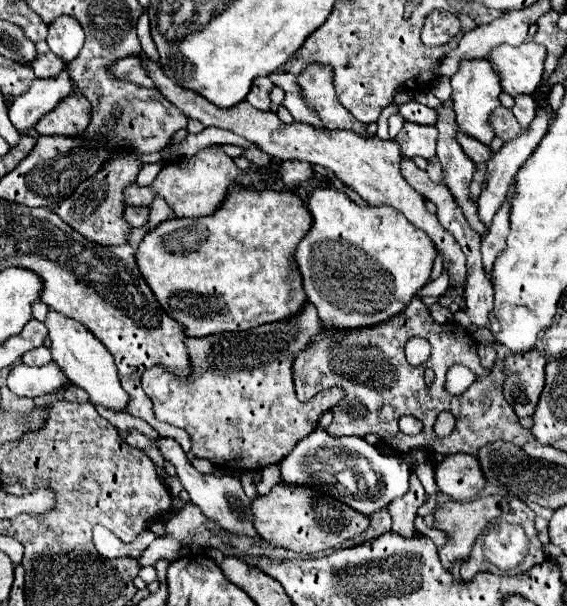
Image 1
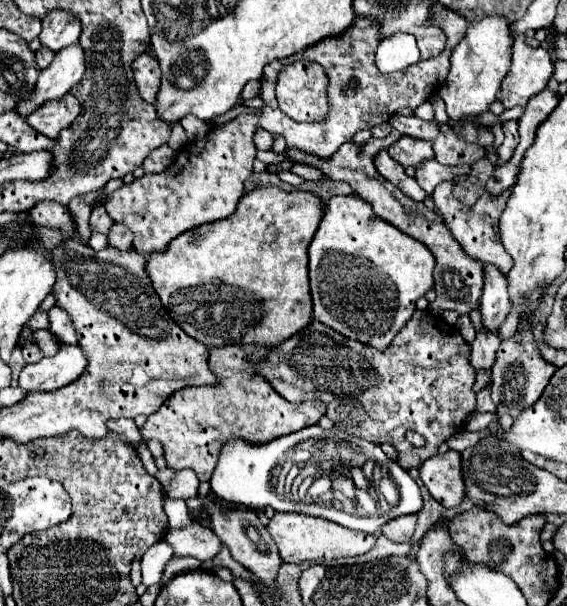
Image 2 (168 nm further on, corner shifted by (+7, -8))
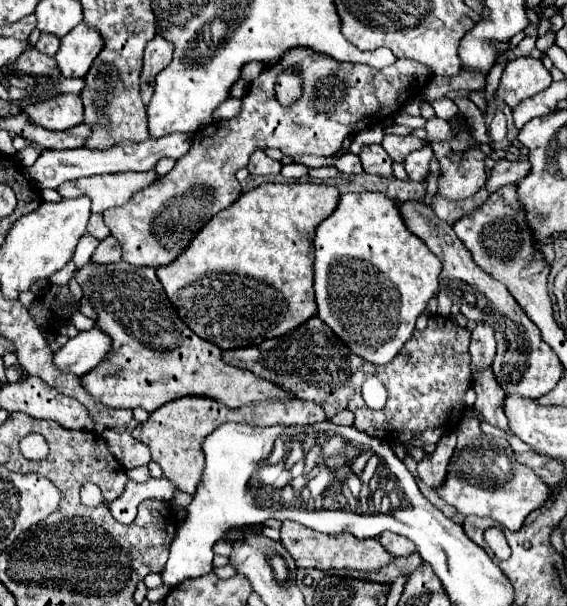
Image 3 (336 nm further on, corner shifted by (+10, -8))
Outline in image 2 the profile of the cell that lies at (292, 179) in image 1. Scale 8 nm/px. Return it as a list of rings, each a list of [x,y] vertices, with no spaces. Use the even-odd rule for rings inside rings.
[[[293,164],[291,172],[295,172],[297,176],[301,176],[305,180],[321,180],[321,178],[325,178],[325,174],[321,174],[315,166],[309,166],[309,164]]]

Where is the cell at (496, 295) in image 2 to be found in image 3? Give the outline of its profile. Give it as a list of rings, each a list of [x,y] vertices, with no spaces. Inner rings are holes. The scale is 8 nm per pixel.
[[[478,322],[472,332],[470,342],[470,356],[472,356],[472,376],[484,368],[484,364],[492,364],[496,354],[496,340],[494,330],[488,322]]]

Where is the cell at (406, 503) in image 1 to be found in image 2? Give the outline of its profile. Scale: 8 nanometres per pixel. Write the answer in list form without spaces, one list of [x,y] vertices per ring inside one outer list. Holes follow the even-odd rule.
[[[401,516],[401,518],[395,518],[391,520],[389,524],[385,524],[381,528],[381,534],[391,540],[391,542],[411,542],[413,538],[413,532],[415,532],[417,518],[415,516]]]

